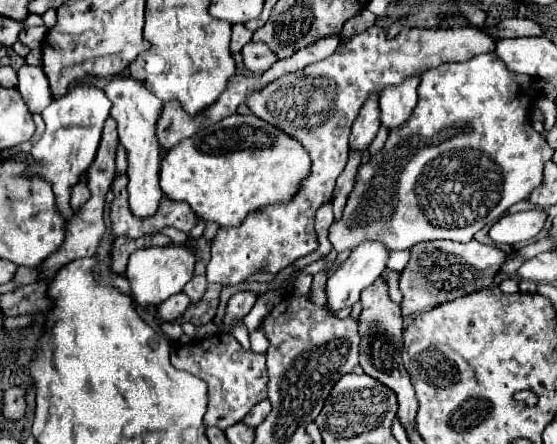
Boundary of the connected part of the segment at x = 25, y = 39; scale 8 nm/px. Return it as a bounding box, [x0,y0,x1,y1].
[20,27,46,49]

